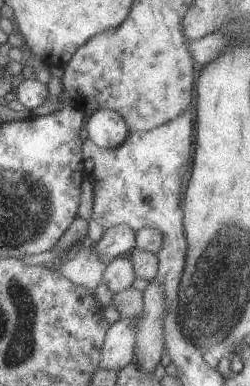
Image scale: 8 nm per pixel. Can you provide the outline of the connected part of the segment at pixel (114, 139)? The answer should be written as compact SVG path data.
M110 108L97 110L88 119L85 128L89 137L102 148L122 146L132 132L124 114Z

